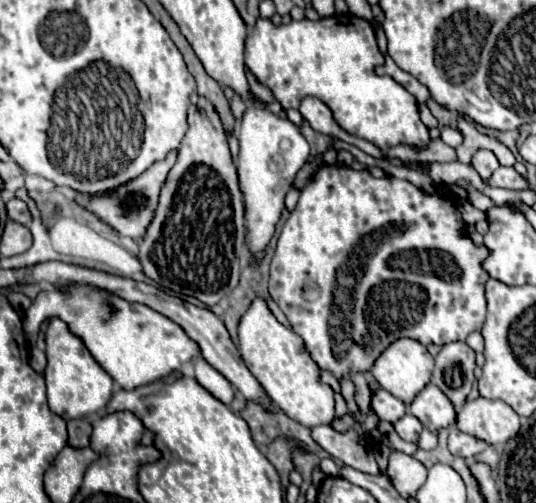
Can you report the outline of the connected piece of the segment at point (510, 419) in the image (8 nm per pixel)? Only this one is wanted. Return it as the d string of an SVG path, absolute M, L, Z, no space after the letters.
M476 398L458 412L456 426L488 444L506 444L520 430L520 416L502 400Z

